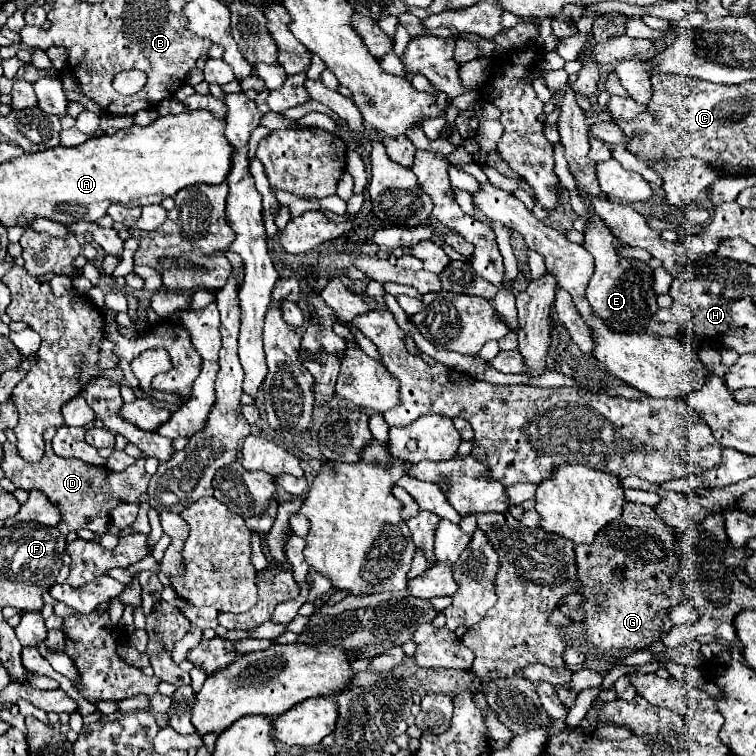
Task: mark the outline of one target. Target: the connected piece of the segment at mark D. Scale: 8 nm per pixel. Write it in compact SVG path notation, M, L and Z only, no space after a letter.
M47 428L43 432L45 440L45 454L39 462L31 464L19 456L19 450L15 444L5 442L3 452L5 458L1 462L1 468L5 476L15 484L15 488L23 490L41 490L51 504L61 508L61 522L57 524L57 530L61 534L77 532L81 528L91 530L95 536L103 536L109 532L111 524L111 512L117 508L119 502L137 502L139 496L147 490L149 484L149 474L145 472L145 460L147 456L141 454L133 466L129 466L123 472L113 472L105 466L91 466L83 464L83 460L75 458L61 458L51 450L51 440L53 440L55 428Z

